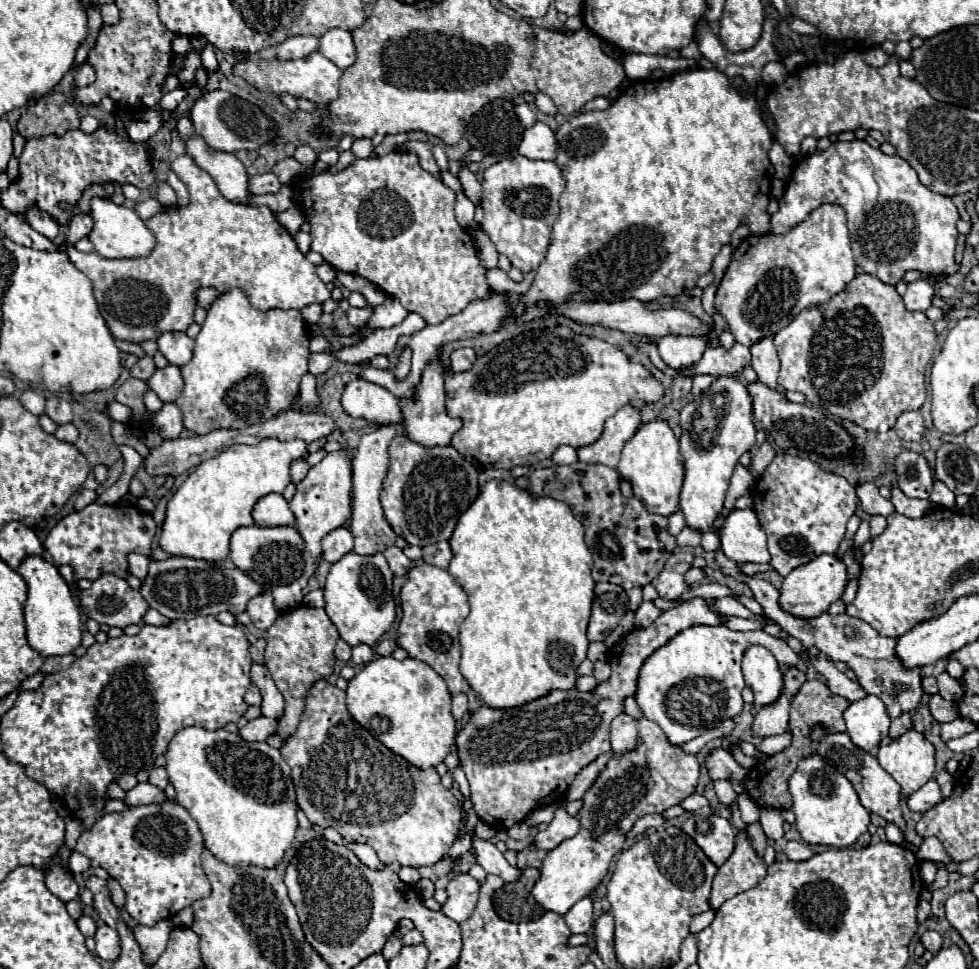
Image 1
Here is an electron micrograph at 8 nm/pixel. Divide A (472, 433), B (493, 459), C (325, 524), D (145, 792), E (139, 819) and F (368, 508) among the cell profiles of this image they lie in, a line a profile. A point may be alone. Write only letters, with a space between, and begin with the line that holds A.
A B
C
D
E
F

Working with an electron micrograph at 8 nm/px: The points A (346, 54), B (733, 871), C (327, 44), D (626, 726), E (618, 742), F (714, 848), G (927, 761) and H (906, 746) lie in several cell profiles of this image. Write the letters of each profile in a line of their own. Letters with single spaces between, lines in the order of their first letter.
A C
B
D E
F
G H

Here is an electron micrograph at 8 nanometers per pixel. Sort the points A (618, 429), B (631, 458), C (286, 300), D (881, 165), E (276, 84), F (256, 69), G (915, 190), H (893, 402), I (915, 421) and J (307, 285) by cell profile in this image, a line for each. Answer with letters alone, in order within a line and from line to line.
A
B
C J
D G
E F
H
I

